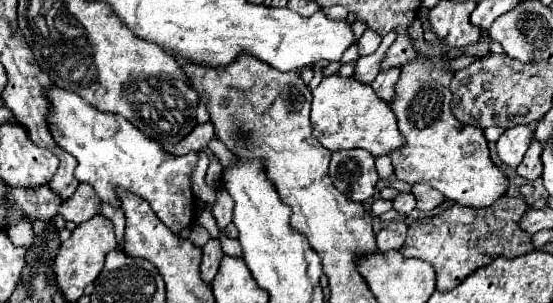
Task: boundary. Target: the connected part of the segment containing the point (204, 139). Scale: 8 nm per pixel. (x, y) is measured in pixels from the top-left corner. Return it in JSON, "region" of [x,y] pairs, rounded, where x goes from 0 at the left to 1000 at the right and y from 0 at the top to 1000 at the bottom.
{"region":[[[367,406],[356,413],[335,459],[327,459],[327,472],[313,479],[313,485],[295,485],[295,498],[309,505],[309,512],[335,512],[345,498],[360,498],[360,492],[374,492],[374,472],[389,452],[389,426],[385,406]]]}

